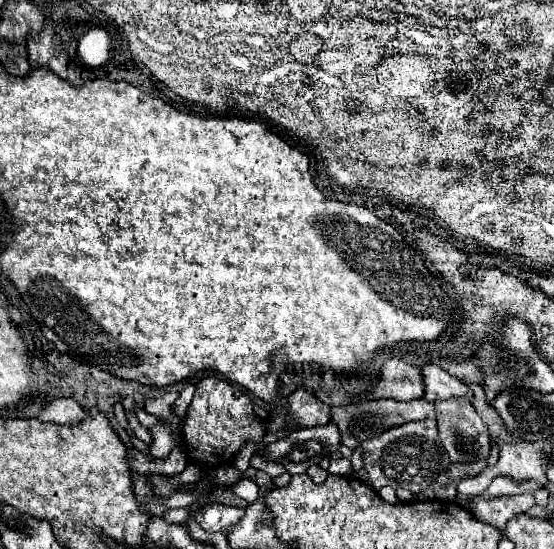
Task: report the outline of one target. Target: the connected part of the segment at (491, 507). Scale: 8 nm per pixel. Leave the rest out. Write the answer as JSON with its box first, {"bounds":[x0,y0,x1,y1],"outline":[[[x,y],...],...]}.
{"bounds":[469,495,535,529],"outline":[[[513,495],[513,497],[477,497],[471,501],[469,509],[475,511],[473,515],[479,521],[485,521],[497,529],[503,529],[505,523],[519,515],[529,511],[535,505],[533,495]]]}

